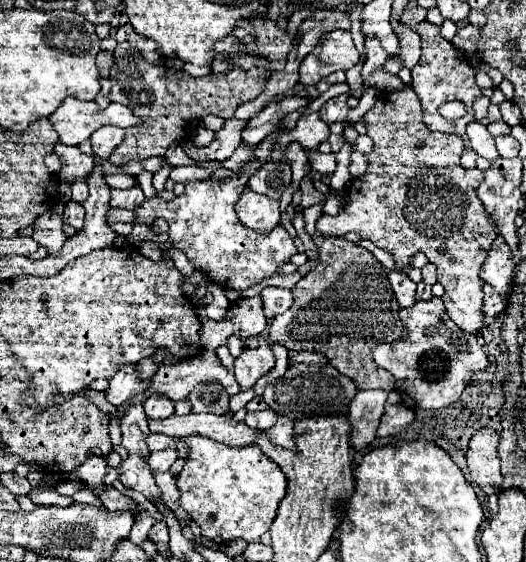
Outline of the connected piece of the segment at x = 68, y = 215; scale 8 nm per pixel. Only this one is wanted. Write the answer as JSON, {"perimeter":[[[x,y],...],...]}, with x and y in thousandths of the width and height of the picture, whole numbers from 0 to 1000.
{"perimeter":[[[131,356],[131,359],[124,363],[124,377],[120,377],[120,395],[124,395],[124,399],[139,402],[143,409],[154,409],[154,402],[158,402],[158,384],[162,384],[162,374],[158,374],[158,367],[154,367],[150,359]]]}

